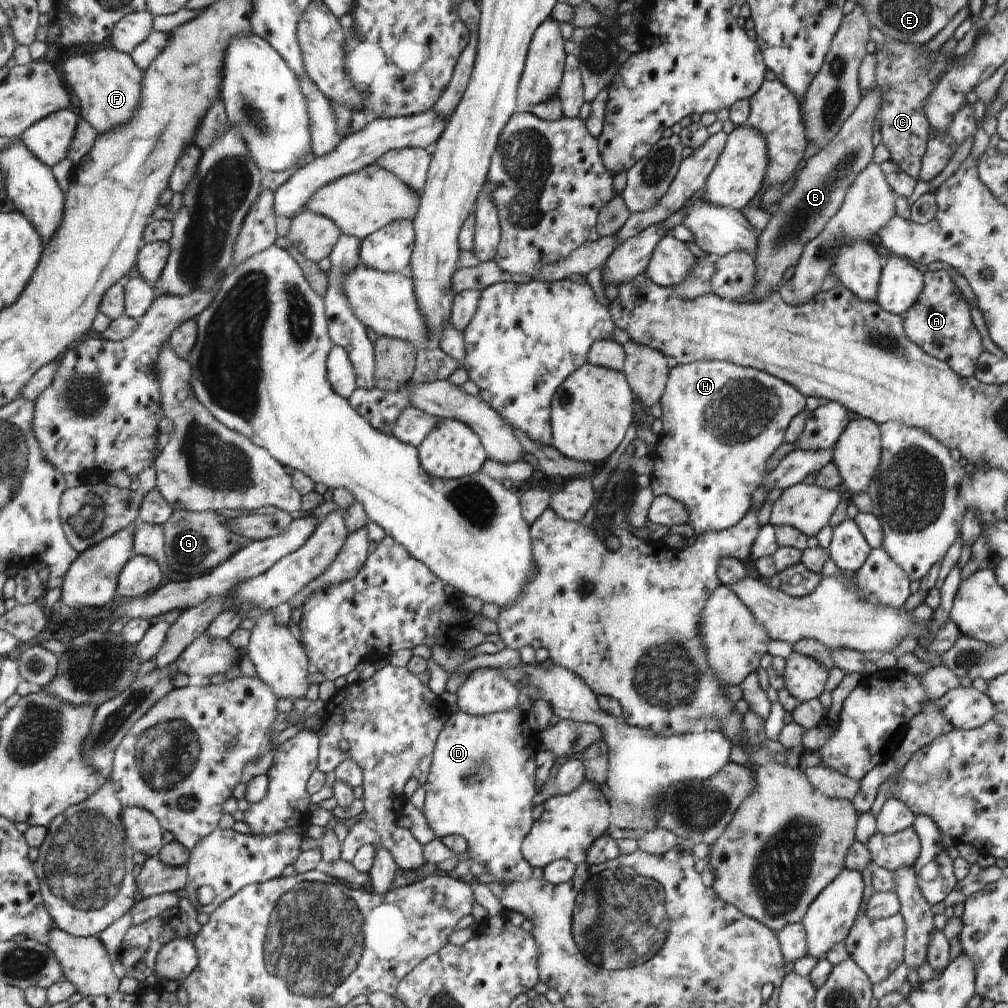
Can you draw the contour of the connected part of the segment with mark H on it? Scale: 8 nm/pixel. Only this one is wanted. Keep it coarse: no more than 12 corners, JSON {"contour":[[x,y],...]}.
{"contour":[[719,359],[672,368],[651,488],[695,536],[749,512],[806,398]]}

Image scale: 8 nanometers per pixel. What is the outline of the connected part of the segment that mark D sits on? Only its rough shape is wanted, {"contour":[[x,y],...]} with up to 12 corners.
{"contour":[[518,705],[460,710],[433,751],[424,821],[500,883],[523,842],[540,731]]}

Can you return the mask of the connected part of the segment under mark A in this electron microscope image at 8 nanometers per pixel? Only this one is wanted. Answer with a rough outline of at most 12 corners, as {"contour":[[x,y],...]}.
{"contour":[[945,269],[928,271],[906,334],[962,378],[982,342]]}

